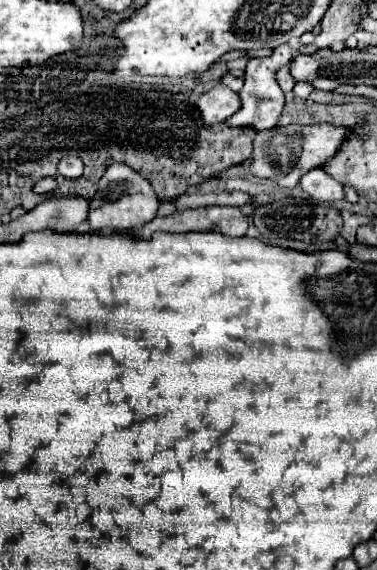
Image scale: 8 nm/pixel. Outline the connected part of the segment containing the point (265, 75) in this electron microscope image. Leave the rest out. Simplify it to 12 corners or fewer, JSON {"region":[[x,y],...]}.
{"region":[[291,46],[251,58],[243,106],[227,126],[263,132],[277,124],[285,94],[275,76],[293,58]]}

